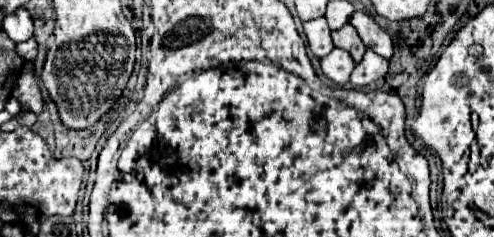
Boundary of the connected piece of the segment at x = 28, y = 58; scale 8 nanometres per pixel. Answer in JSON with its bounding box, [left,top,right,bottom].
[16,38,36,66]

